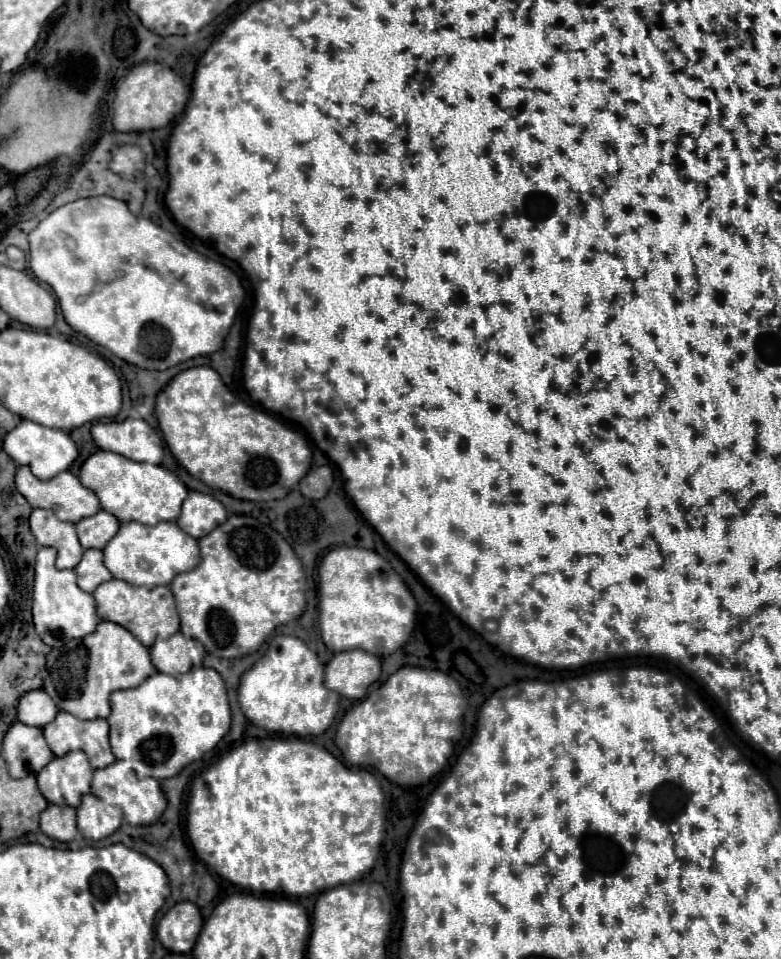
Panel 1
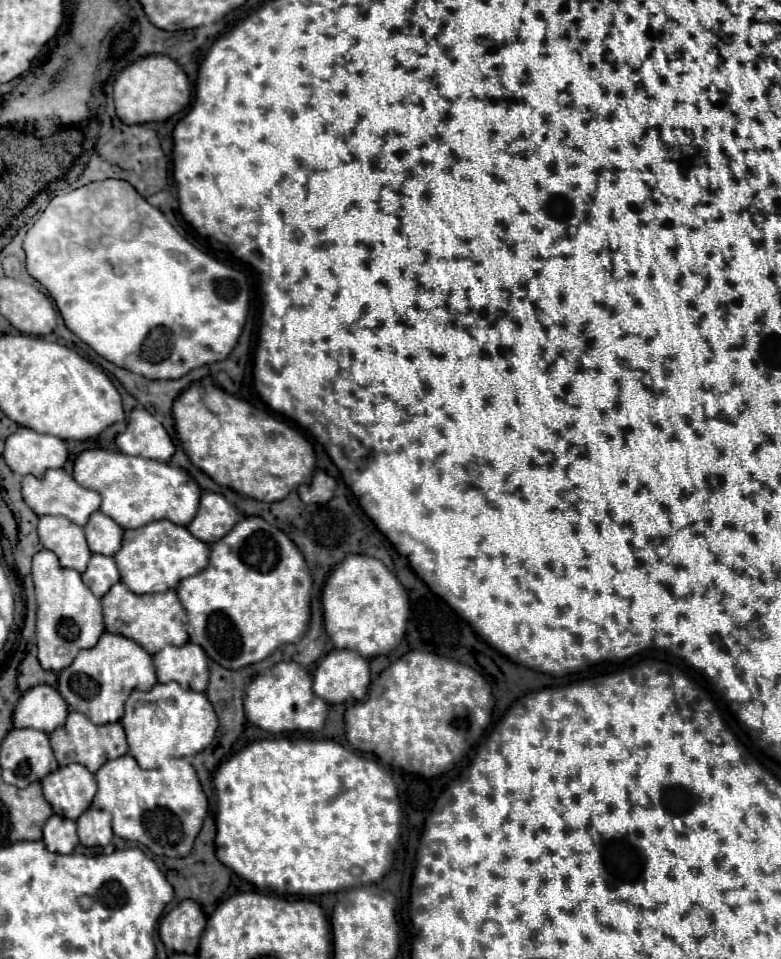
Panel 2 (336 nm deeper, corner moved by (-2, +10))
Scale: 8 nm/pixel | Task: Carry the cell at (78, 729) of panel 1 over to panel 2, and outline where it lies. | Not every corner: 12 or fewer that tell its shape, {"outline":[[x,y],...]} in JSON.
{"outline":[[71,711],[49,735],[61,767],[95,773],[127,753],[121,723]]}

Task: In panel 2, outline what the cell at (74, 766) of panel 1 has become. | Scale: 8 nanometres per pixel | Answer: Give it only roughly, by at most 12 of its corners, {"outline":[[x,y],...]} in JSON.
{"outline":[[77,763],[41,787],[53,813],[73,821],[91,807],[95,775]]}

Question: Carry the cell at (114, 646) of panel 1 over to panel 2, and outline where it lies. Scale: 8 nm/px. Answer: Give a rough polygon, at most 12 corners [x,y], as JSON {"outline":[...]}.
{"outline":[[105,631],[59,673],[71,711],[117,723],[157,683],[151,655]]}

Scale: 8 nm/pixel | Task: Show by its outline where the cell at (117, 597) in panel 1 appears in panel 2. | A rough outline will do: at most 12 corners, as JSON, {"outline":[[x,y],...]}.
{"outline":[[123,583],[103,601],[105,629],[149,655],[189,641],[173,589],[135,595]]}

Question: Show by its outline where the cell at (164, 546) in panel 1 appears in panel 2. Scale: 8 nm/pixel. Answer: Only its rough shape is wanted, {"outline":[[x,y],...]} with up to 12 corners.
{"outline":[[153,521],[113,555],[133,593],[163,593],[209,565],[187,527]]}

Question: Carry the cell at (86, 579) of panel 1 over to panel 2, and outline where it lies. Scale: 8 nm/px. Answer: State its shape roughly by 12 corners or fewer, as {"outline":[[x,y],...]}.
{"outline":[[93,555],[83,583],[101,599],[119,581],[113,557]]}

